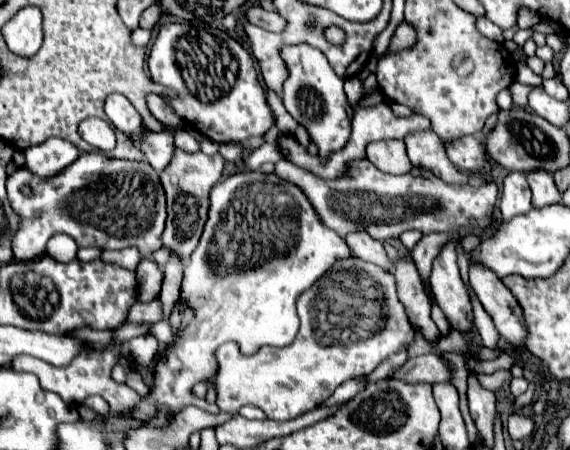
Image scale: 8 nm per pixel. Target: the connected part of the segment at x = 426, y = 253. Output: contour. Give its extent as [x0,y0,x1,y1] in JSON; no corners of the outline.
[412,234,458,302]

